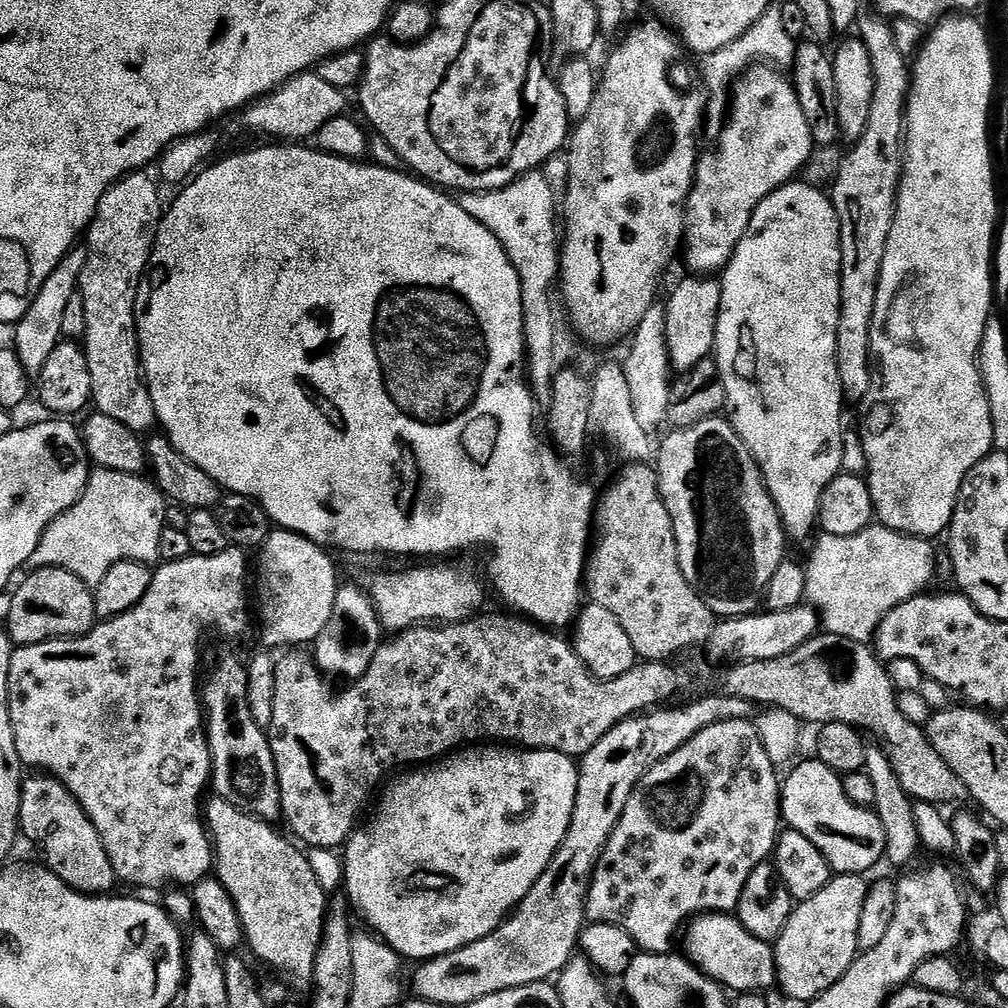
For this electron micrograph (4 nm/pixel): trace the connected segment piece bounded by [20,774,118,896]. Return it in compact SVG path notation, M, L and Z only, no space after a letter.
M36 774L34 778L23 781L20 793L20 832L40 851L39 859L43 867L58 874L66 886L83 892L85 896L102 896L113 891L118 881L114 866L110 866L110 854L106 854L106 846L102 846L102 838L98 830L94 830L94 822L82 810L82 806L64 786L60 780L48 774Z

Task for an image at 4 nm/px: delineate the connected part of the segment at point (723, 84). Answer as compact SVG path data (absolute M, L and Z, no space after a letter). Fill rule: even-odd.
M773 6L742 34L730 46L722 46L722 50L711 52L710 55L703 57L704 64L704 84L708 87L706 96L706 124L719 129L724 120L724 113L730 108L730 89L733 87L734 78L748 71L749 68L763 62L768 66L791 65L797 49L797 41L790 34L786 34L786 29L782 22L782 7Z

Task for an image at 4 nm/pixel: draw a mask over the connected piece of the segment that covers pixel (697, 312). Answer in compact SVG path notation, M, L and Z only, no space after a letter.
M695 274L687 277L672 292L664 308L668 361L677 373L687 374L700 360L713 355L716 346L716 323L720 313L720 280Z

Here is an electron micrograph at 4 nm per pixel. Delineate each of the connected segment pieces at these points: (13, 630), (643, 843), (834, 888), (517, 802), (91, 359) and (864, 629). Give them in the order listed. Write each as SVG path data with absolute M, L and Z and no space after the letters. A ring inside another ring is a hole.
M38 568L11 593L13 606L10 609L6 631L13 645L41 644L47 640L66 640L85 636L96 627L96 597L93 589L79 580L66 568Z
M720 720L716 724L706 726L698 734L694 734L694 736L687 740L678 750L674 750L674 752L667 756L666 759L659 760L659 762L636 783L636 788L632 791L630 798L626 802L626 810L621 814L615 830L610 834L610 838L604 847L604 852L600 855L600 861L596 863L596 869L592 871L592 884L588 887L588 906L586 909L587 919L593 924L613 924L622 930L626 930L626 934L630 934L630 938L634 938L636 947L640 952L658 952L664 954L671 949L668 947L672 944L672 935L674 935L680 927L681 931L681 929L683 929L693 918L705 914L735 913L739 906L739 900L742 898L743 888L746 886L747 879L750 878L751 872L754 871L759 864L765 863L765 861L773 855L777 839L782 831L782 813L780 811L780 790L782 787L782 780L779 775L776 777L776 772L778 772L777 765L772 764L770 762L770 757L766 755L766 746L762 746L762 738L758 738L758 730L752 720Z
M836 874L818 894L801 900L774 941L776 983L792 1000L812 1001L846 974L856 960L860 943L858 930L862 922L862 906L866 902L869 881L860 874Z
M484 742L479 746L468 746L457 750L441 759L421 767L413 776L404 776L401 780L393 779L383 789L384 801L376 812L376 817L368 825L357 827L348 837L348 843L342 848L344 865L343 891L350 901L351 907L364 915L369 929L379 936L385 944L389 944L405 961L423 962L435 956L444 956L459 948L470 946L482 937L488 936L501 923L508 919L510 913L530 894L534 882L546 870L546 866L554 858L554 854L564 841L566 830L570 830L570 818L574 812L574 802L578 794L578 778L580 770L573 757L561 752L551 752L534 748L525 750L519 746L497 746L492 742Z
M129 172L104 191L86 233L88 253L78 289L86 310L82 347L90 366L92 404L99 415L122 422L133 434L151 433L158 424L140 367L136 333L136 289L148 268L162 215L157 181L144 175L148 174Z
M879 522L853 536L835 536L829 532L818 536L815 537L817 540L812 553L806 559L806 600L816 609L823 631L830 636L871 645L884 616L902 602L921 595L936 572L936 552L932 549L931 539L906 536L902 532L895 532L893 528L885 528Z

